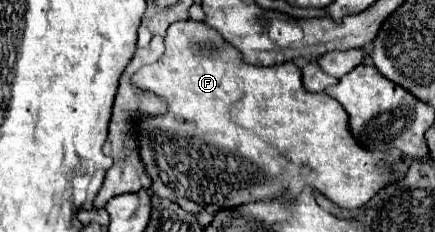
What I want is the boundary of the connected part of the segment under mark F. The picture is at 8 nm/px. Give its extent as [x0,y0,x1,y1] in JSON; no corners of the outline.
[132,19,402,213]

